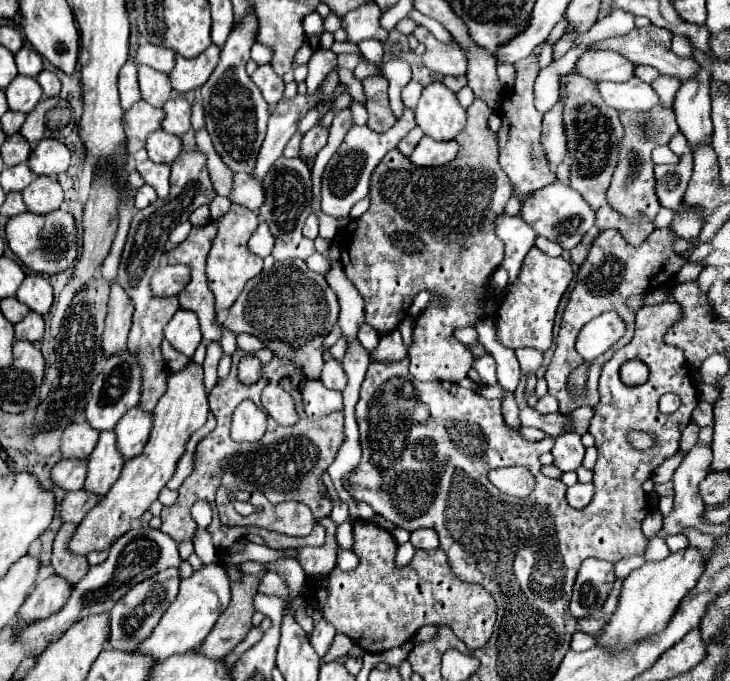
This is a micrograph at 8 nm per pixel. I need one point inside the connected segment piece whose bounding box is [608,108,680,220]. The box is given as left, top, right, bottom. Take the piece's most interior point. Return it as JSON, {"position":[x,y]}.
{"position":[632,190]}

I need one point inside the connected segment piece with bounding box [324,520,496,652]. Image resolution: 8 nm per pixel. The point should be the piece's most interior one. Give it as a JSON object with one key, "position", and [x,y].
{"position":[379,606]}

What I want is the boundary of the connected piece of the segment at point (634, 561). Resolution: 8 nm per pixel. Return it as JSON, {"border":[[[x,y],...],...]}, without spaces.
{"border":[[[622,558],[620,562],[614,564],[614,572],[618,578],[626,578],[626,574],[630,574],[630,570],[636,570],[644,564],[644,558]]]}

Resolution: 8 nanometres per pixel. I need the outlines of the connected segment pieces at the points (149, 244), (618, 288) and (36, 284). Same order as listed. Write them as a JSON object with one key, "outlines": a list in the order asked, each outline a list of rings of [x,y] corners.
{"outlines":[[[[184,152],[178,162],[172,164],[172,182],[170,182],[170,196],[164,200],[160,206],[160,200],[152,202],[144,210],[138,210],[132,218],[130,232],[126,246],[122,250],[120,258],[120,268],[118,268],[118,282],[122,288],[128,292],[128,296],[134,302],[134,316],[132,316],[132,328],[130,328],[130,338],[128,338],[128,348],[132,352],[140,350],[142,344],[142,370],[146,370],[146,386],[142,386],[142,398],[140,398],[140,408],[142,410],[154,410],[156,402],[168,388],[168,376],[170,370],[166,368],[166,362],[162,358],[160,342],[164,340],[164,326],[166,322],[174,316],[174,312],[180,309],[180,304],[176,296],[170,298],[158,298],[150,290],[150,278],[154,270],[160,264],[160,256],[164,254],[164,246],[168,242],[168,234],[174,230],[176,224],[186,222],[190,214],[202,206],[210,204],[214,200],[216,192],[210,184],[208,172],[206,172],[206,156],[202,152]]],[[[614,228],[604,230],[594,240],[594,244],[592,244],[586,260],[578,268],[576,286],[570,292],[570,302],[568,302],[568,306],[564,310],[564,316],[562,316],[562,324],[560,324],[560,332],[558,332],[558,340],[556,340],[556,350],[554,350],[552,362],[550,362],[548,370],[546,370],[548,394],[552,394],[560,402],[560,412],[562,414],[570,414],[570,412],[574,412],[580,406],[594,408],[598,404],[598,376],[600,376],[600,368],[602,368],[602,362],[608,360],[610,354],[614,354],[614,348],[610,348],[606,354],[598,356],[592,362],[592,368],[588,372],[588,394],[584,398],[580,398],[580,400],[572,400],[568,396],[568,392],[566,392],[566,378],[568,378],[568,374],[576,366],[580,366],[584,362],[584,358],[574,348],[576,336],[578,336],[580,328],[586,322],[590,322],[592,318],[596,318],[598,314],[602,314],[602,312],[608,312],[608,310],[618,312],[620,310],[622,312],[620,316],[626,322],[626,334],[618,340],[618,344],[628,344],[632,340],[632,334],[634,334],[634,316],[636,316],[636,312],[630,310],[630,306],[626,304],[626,300],[630,296],[646,294],[646,292],[649,292],[650,286],[664,285],[666,282],[652,282],[652,278],[662,272],[662,266],[666,266],[666,262],[672,256],[674,256],[674,274],[678,274],[678,270],[686,264],[686,260],[680,258],[680,254],[674,252],[674,242],[676,240],[678,240],[678,236],[674,234],[672,228],[656,228],[654,234],[650,234],[640,246],[628,244],[624,240],[624,236],[618,230],[614,230]]],[[[28,274],[24,278],[24,282],[20,284],[16,296],[20,298],[20,302],[24,302],[32,312],[38,314],[48,314],[54,294],[52,294],[52,286],[48,284],[48,280],[40,274]]]]}

